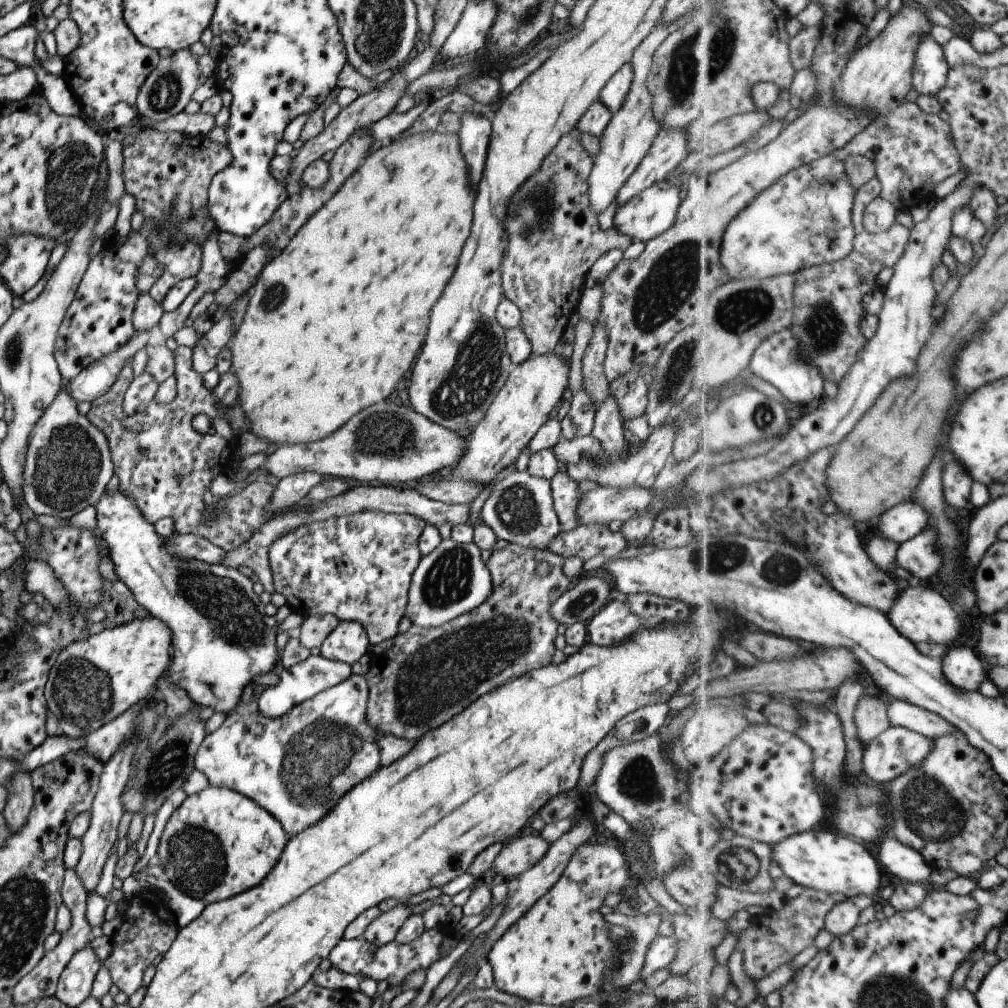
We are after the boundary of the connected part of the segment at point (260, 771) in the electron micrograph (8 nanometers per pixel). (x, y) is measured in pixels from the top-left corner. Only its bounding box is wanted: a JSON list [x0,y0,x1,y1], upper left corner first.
[194,670,383,840]

